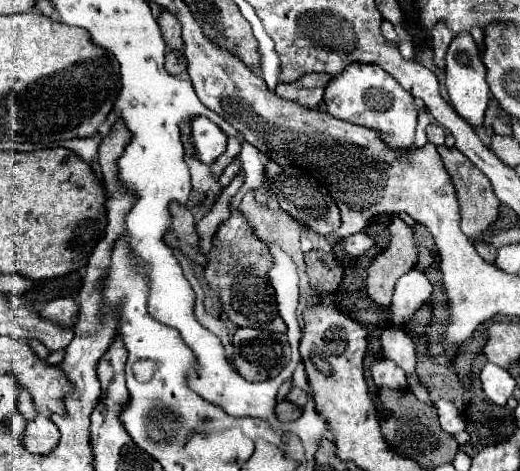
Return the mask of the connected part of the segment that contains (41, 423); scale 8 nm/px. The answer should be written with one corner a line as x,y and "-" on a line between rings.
38,414
34,420
26,424
22,444
32,454
48,454
54,450
58,438
60,434
58,434
56,424
50,418

